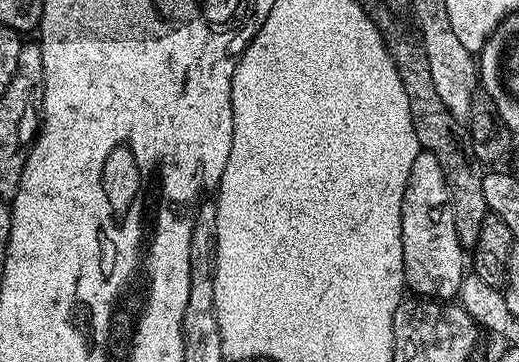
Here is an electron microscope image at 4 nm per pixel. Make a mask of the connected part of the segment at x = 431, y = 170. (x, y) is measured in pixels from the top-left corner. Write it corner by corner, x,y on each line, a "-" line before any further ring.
420,151
412,163
408,183
402,200
402,246
404,247
404,275
406,289
422,299
457,298
462,280
468,276
468,253
456,235
456,219
450,207
450,188
446,185
444,171
431,153

